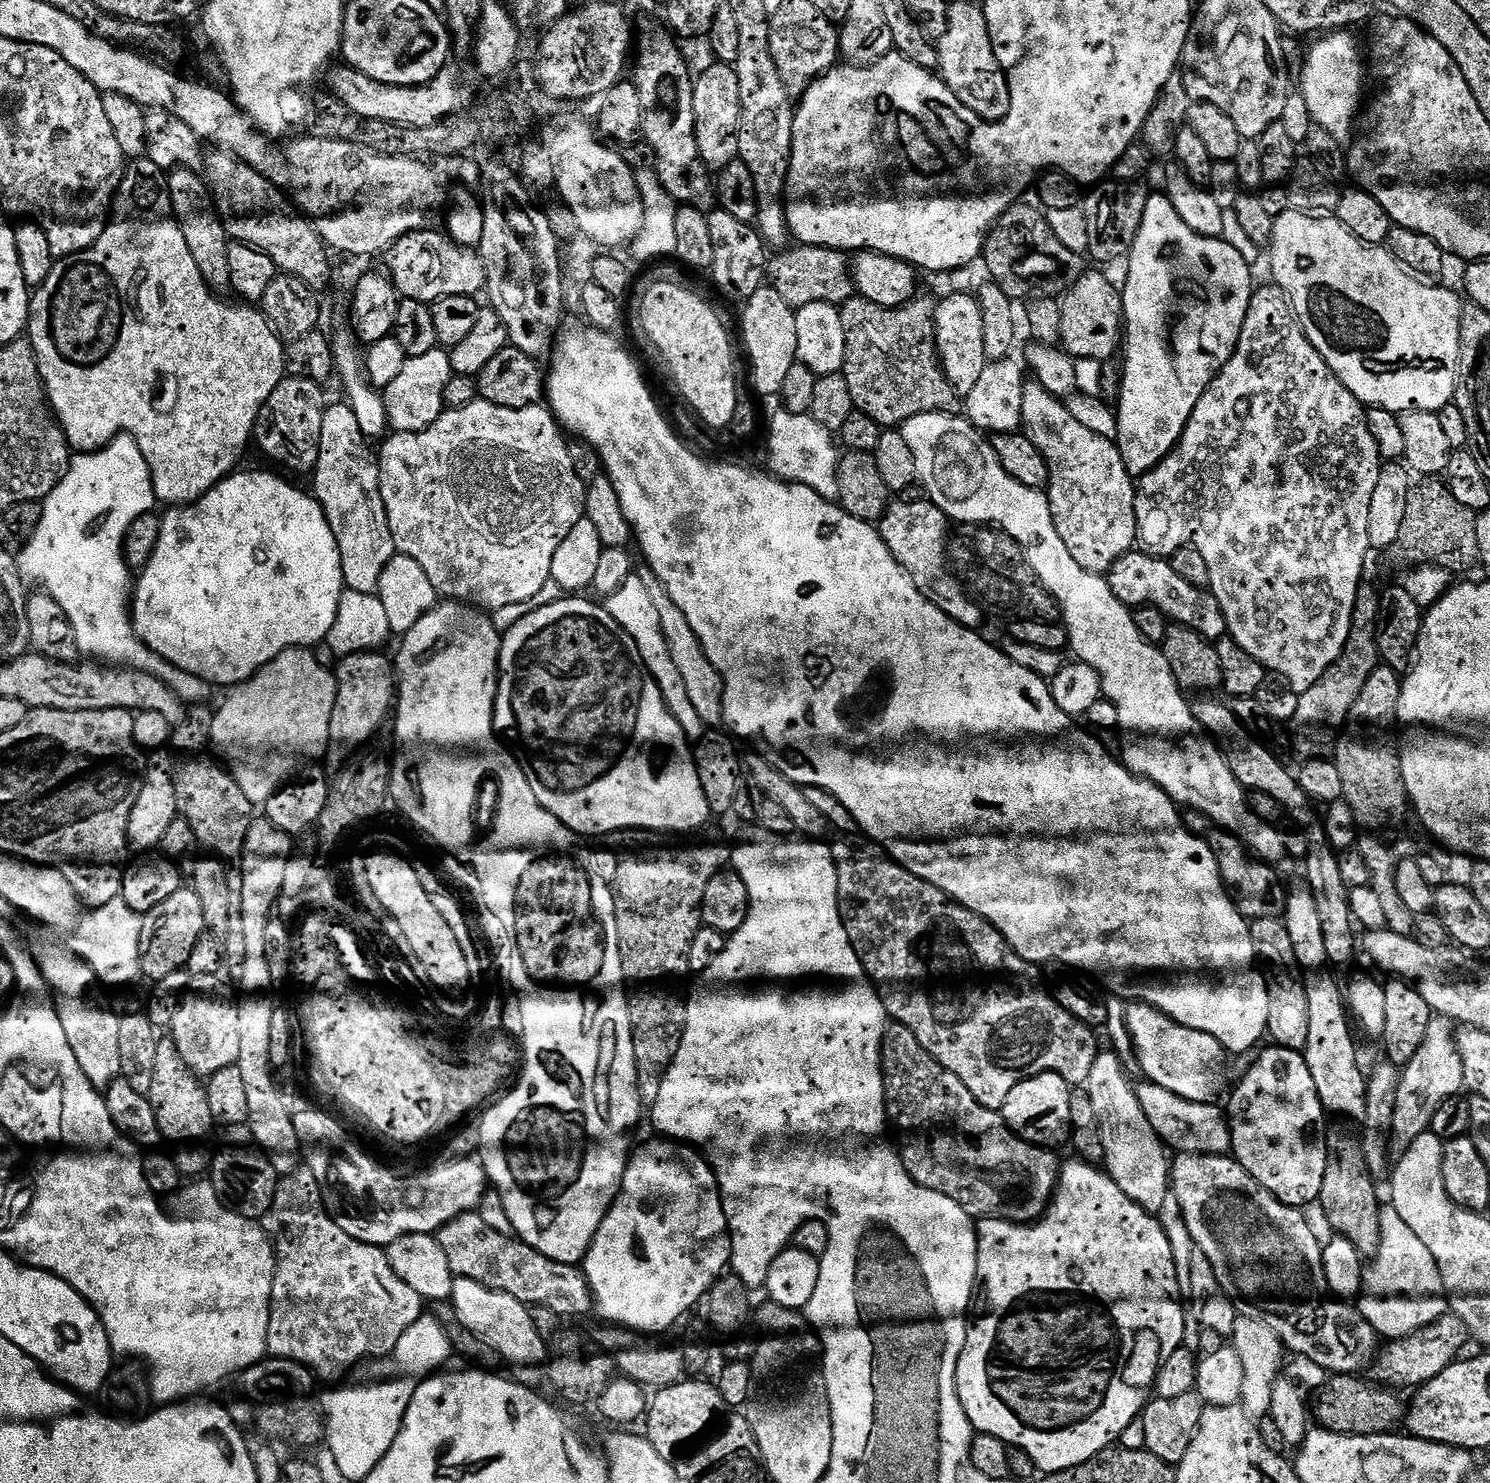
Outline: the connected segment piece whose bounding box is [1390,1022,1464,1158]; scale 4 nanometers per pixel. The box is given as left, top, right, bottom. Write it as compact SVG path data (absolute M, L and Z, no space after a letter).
M1433 1022L1426 1042L1422 1042L1420 1052L1414 1054L1414 1058L1410 1058L1408 1065L1401 1071L1398 1102L1394 1102L1394 1126L1390 1133L1392 1137L1390 1152L1393 1157L1404 1156L1406 1150L1414 1146L1414 1141L1422 1138L1422 1134L1431 1129L1438 1106L1442 1106L1442 1102L1446 1102L1448 1097L1457 1095L1464 1088L1462 1062L1459 1056L1450 1054L1450 1032L1448 1036L1447 1027L1449 1028L1447 1023Z

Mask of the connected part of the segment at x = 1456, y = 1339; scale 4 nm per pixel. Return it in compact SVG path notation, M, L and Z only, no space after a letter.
M1445 1314L1440 1320L1435 1320L1430 1326L1423 1328L1421 1332L1415 1332L1413 1336L1385 1343L1379 1349L1378 1359L1372 1364L1370 1372L1376 1375L1373 1376L1375 1383L1381 1386L1393 1390L1405 1390L1404 1388L1416 1390L1421 1384L1438 1378L1442 1370L1456 1363L1463 1353L1460 1351L1467 1344L1470 1344L1470 1333L1462 1318L1454 1314Z

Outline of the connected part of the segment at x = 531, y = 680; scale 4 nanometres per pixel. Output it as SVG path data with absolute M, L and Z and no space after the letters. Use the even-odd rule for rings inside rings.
M561 598L552 604L536 608L503 633L500 641L496 706L492 709L492 727L497 737L507 745L520 763L521 770L526 774L526 782L530 782L530 790L534 790L534 798L538 798L545 810L554 814L554 818L562 821L577 837L608 838L613 832L629 830L643 830L653 834L698 831L710 819L710 813L706 794L702 794L702 782L698 782L698 770L688 737L668 708L660 683L653 678L652 672L644 663L634 638L630 638L630 634L608 613L603 603L595 604L592 600L580 599L584 598Z

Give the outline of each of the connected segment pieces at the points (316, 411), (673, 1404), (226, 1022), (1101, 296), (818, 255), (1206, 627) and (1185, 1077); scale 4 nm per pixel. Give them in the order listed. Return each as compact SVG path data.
M288 376L266 398L256 420L254 433L255 443L276 464L289 468L292 472L311 473L320 457L322 442L322 418L326 407L324 392L315 380L307 380L301 376Z
M685 1378L674 1386L659 1389L651 1397L646 1413L646 1439L654 1450L658 1450L658 1454L662 1454L662 1458L675 1461L687 1457L688 1448L699 1450L724 1431L730 1409L726 1402L722 1402L722 1394L716 1389L715 1383L708 1381L707 1384L700 1379L704 1378Z
M189 995L174 1018L170 1038L178 1046L182 1060L201 1078L239 1065L242 1030L238 1027L238 1007L228 1000L215 1000L212 996Z
M1085 271L1074 282L1074 286L1064 293L1060 300L1062 310L1062 338L1060 344L1069 356L1075 359L1096 359L1101 362L1111 360L1117 354L1116 347L1122 344L1122 321L1124 318L1124 301L1119 287L1116 288L1100 272Z
M811 246L795 247L789 247L787 250L773 255L776 257L773 258L772 265L768 268L768 276L772 279L769 280L770 287L778 290L778 294L782 294L782 298L787 304L798 310L802 306L810 306L814 302L843 306L847 300L853 299L850 260L843 251Z
M1133 550L1118 558L1118 562L1114 562L1106 576L1109 581L1117 582L1116 580L1122 579L1127 572L1133 572L1132 584L1140 591L1140 596L1144 599L1141 601L1145 605L1162 610L1169 621L1184 624L1211 642L1225 639L1228 623L1216 595L1208 588L1199 588L1186 582L1186 578L1178 578L1167 559Z
M1139 1002L1126 1012L1126 1022L1133 1048L1141 1066L1141 1075L1152 1084L1162 1086L1187 1101L1215 1103L1226 1084L1228 1053L1216 1038L1190 1030L1174 1022L1157 1008Z

